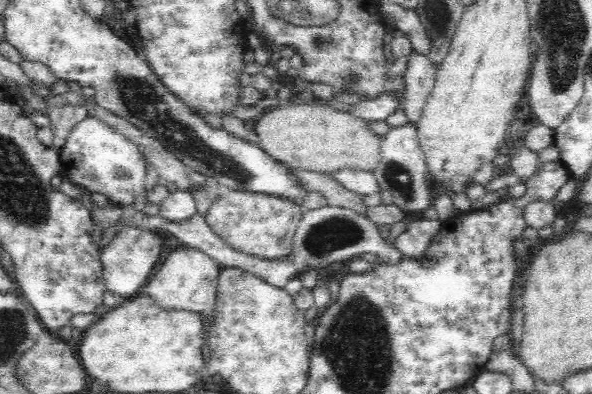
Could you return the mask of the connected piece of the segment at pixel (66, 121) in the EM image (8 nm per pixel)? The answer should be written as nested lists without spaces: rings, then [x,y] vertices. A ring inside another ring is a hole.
[[[67,105],[63,107],[49,106],[47,115],[51,121],[50,127],[53,131],[51,148],[60,153],[70,132],[78,123],[86,119],[89,113],[84,105]]]

